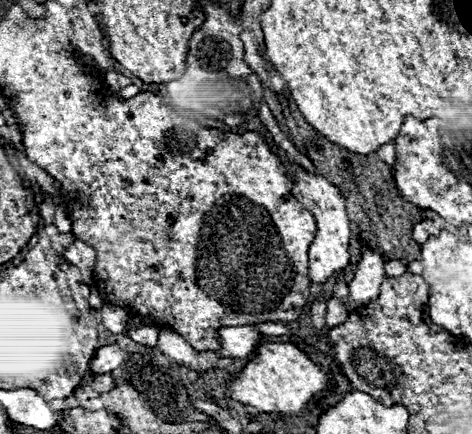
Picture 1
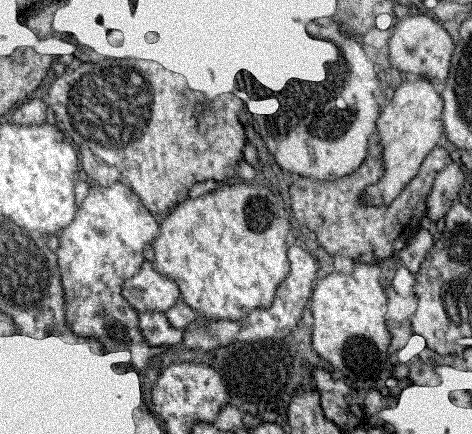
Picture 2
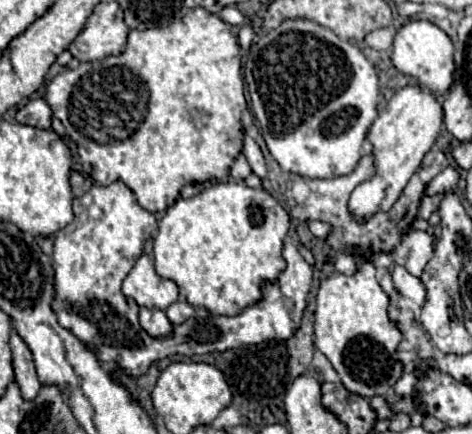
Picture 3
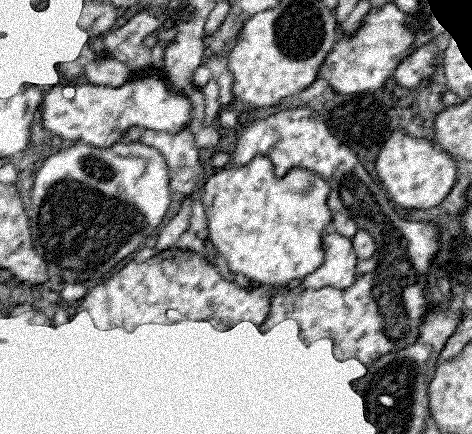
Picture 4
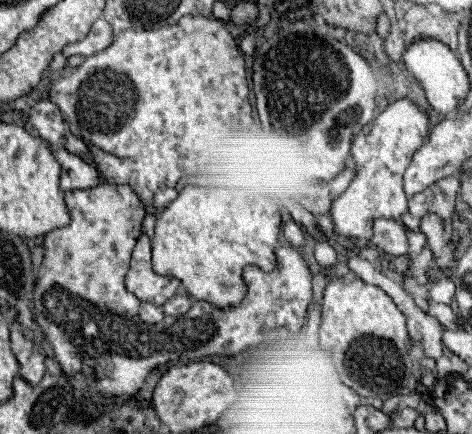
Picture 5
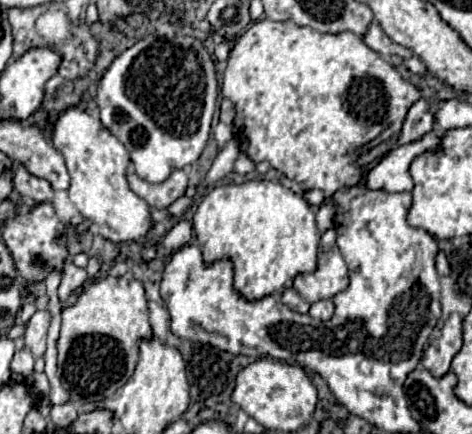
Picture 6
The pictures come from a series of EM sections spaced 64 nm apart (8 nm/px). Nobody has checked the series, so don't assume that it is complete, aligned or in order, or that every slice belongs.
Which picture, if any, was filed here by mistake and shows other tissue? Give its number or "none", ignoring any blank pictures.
1

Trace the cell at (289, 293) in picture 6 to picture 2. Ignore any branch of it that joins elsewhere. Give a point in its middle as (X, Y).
(181, 316)

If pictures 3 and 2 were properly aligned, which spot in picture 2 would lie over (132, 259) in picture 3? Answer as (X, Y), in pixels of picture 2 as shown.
(132, 259)

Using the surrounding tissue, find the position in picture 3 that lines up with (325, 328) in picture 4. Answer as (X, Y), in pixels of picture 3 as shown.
(96, 242)

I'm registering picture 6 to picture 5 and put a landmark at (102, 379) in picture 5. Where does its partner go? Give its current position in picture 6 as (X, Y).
(369, 379)

